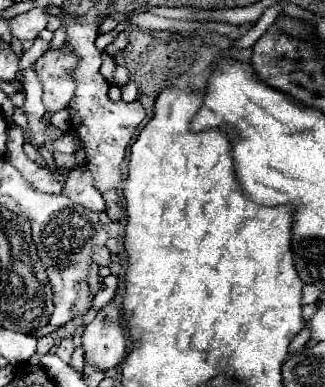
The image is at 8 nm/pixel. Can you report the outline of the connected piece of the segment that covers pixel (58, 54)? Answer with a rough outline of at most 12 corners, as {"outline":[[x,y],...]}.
{"outline":[[48,50],[32,66],[48,114],[66,108],[76,86],[74,54]]}

